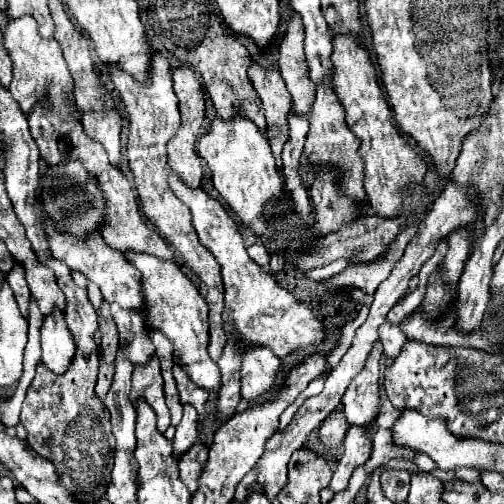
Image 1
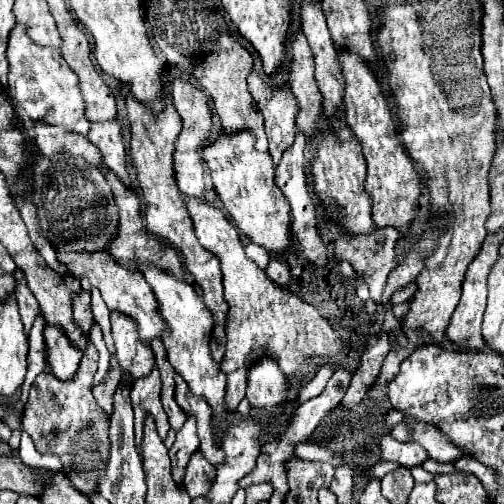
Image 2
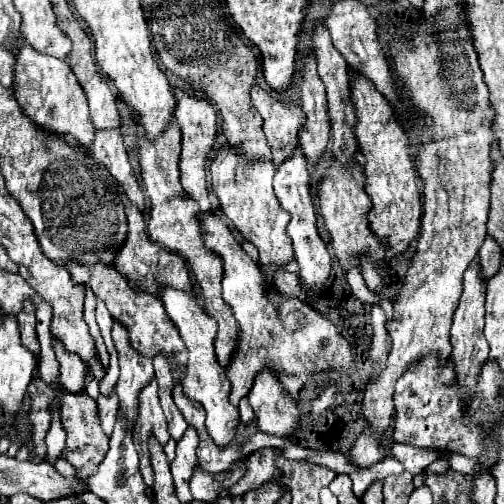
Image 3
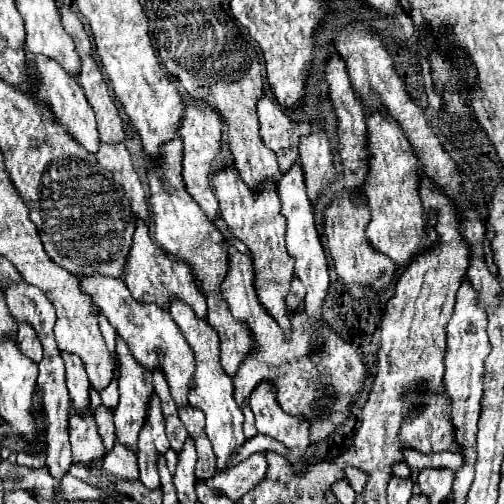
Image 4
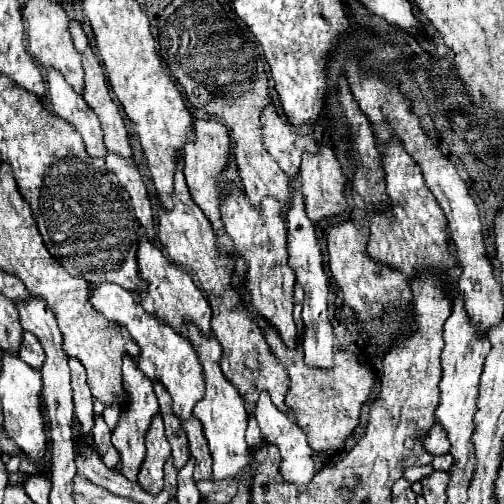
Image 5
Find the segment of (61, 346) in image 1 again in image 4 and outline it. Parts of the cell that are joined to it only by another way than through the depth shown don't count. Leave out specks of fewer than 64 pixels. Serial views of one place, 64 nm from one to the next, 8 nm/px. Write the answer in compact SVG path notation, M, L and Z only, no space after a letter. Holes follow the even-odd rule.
M62 352L62 358L66 362L66 382L68 382L72 402L74 402L74 410L76 410L76 414L88 414L90 384L88 384L88 376L84 372L84 364L78 356L66 354L66 352Z

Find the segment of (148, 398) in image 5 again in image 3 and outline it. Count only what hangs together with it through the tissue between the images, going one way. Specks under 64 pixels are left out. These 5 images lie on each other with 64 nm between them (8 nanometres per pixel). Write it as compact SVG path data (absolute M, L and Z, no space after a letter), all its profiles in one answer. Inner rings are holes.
M114 324L112 338L120 356L120 380L116 384L116 394L120 400L118 416L130 422L130 430L138 420L138 396L144 386L148 386L154 378L152 360L144 360L144 356L136 356L132 346L128 344L128 336L124 336L124 328Z

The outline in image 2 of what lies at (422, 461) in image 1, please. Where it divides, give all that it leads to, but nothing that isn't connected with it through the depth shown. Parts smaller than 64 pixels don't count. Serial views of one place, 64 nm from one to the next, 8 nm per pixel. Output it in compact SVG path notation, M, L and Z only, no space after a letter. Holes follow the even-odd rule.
M429 458L422 464L422 467L427 472L433 473L433 474L448 474L455 471L453 464L441 464L436 462L435 460Z

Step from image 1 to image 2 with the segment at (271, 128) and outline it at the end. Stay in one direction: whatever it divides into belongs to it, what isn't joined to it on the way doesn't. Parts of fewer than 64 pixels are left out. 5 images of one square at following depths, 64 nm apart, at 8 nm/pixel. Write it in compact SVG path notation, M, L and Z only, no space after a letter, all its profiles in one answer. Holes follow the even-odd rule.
M254 70L248 76L248 90L252 92L254 106L264 116L264 128L270 142L270 156L274 164L280 162L284 150L294 144L298 102L290 90L272 90L268 82Z

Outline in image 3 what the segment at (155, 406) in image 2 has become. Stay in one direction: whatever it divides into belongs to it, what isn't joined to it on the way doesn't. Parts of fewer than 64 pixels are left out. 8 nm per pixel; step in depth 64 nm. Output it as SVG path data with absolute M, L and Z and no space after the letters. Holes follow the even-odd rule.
M152 380L152 384L148 384L144 392L140 392L140 420L136 422L136 428L134 428L134 446L140 456L140 472L146 486L152 486L154 482L150 450L148 450L150 436L154 436L160 442L160 446L166 446L166 442L170 440L168 426L160 408L158 392L156 392L156 380Z

